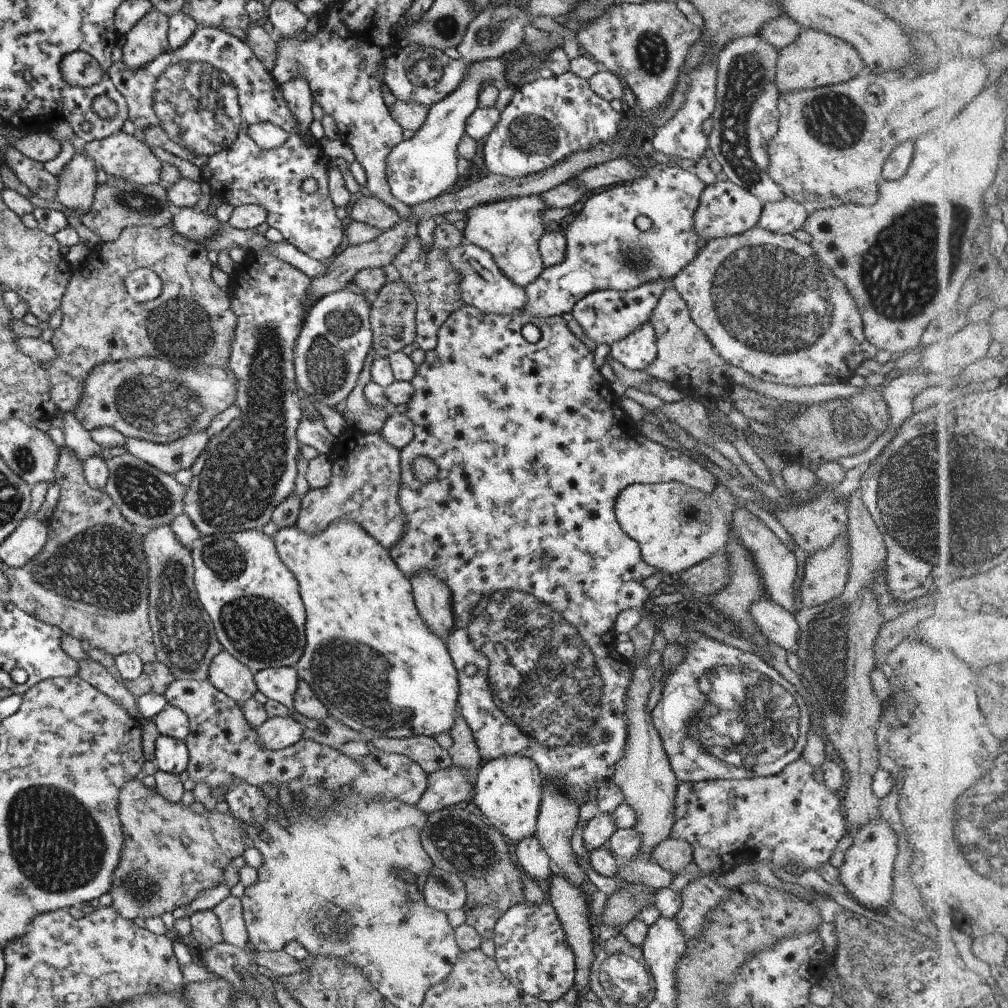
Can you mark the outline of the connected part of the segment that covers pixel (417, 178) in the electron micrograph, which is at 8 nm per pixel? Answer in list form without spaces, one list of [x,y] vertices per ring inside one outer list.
[[[503,55],[467,63],[457,88],[428,108],[424,123],[412,138],[391,148],[386,156],[385,176],[389,192],[399,202],[410,207],[425,203],[455,184],[457,176],[461,175],[461,162],[455,149],[464,134],[467,117],[477,107],[480,88],[483,85],[503,86],[509,66],[510,62]]]

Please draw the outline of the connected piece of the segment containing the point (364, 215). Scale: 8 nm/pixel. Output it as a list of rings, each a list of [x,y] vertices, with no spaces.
[[[361,196],[353,202],[351,206],[350,218],[352,221],[367,223],[372,227],[377,227],[386,231],[399,221],[397,212],[388,204],[381,202],[378,198],[371,196]]]

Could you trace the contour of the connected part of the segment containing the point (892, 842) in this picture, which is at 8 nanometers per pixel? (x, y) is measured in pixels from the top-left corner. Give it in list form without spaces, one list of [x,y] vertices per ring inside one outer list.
[[[879,818],[851,831],[851,836],[852,845],[844,852],[843,862],[838,868],[840,886],[861,906],[874,912],[885,913],[885,907],[891,904],[891,871],[897,854],[897,835],[891,830],[889,824]]]

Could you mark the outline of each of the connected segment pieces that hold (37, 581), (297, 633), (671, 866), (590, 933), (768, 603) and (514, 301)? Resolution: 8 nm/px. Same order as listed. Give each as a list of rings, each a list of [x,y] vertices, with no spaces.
[[[65,446],[58,454],[58,459],[54,470],[54,480],[59,484],[59,498],[52,510],[51,518],[47,521],[47,540],[41,550],[33,559],[27,561],[22,567],[6,567],[3,570],[6,579],[8,580],[9,588],[3,598],[9,598],[9,603],[13,603],[19,610],[22,610],[28,615],[34,616],[37,620],[48,625],[56,626],[62,633],[69,634],[73,638],[87,642],[90,648],[103,650],[111,656],[117,656],[121,653],[135,653],[141,659],[142,664],[152,663],[156,660],[154,653],[154,644],[152,643],[152,632],[148,623],[148,568],[146,566],[146,556],[142,550],[142,537],[145,530],[131,524],[123,515],[122,512],[113,504],[109,495],[104,489],[91,488],[85,480],[82,463],[75,454],[70,453],[71,450]]]
[[[261,529],[203,535],[190,557],[197,600],[208,614],[222,650],[244,664],[252,674],[266,668],[293,667],[304,647],[305,611],[297,580],[281,562],[272,538]]]
[[[669,836],[652,850],[650,860],[674,875],[684,873],[692,866],[692,848],[685,840]]]
[[[554,870],[553,876],[551,876],[548,885],[547,891],[549,893],[549,900],[551,906],[555,911],[555,914],[559,920],[559,924],[563,929],[565,938],[571,952],[574,956],[574,990],[576,990],[579,998],[583,998],[580,993],[590,990],[588,985],[588,976],[590,973],[590,966],[592,960],[594,959],[594,931],[589,926],[587,921],[589,913],[588,898],[577,888],[573,883],[570,883],[563,875],[557,874],[557,871]]]
[[[765,596],[750,604],[750,617],[766,640],[794,653],[798,626],[793,614]]]
[[[462,238],[462,243],[446,252],[447,260],[451,266],[460,274],[459,288],[462,301],[465,305],[471,305],[482,313],[511,314],[522,312],[525,291],[521,287],[509,282],[495,266],[488,252],[468,243]]]

